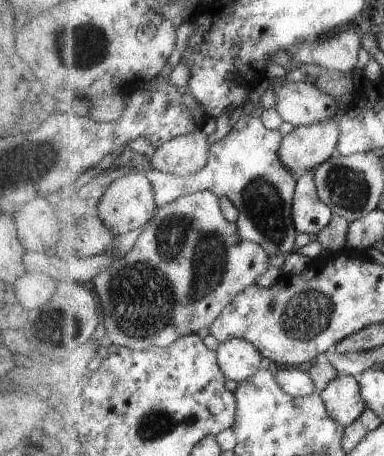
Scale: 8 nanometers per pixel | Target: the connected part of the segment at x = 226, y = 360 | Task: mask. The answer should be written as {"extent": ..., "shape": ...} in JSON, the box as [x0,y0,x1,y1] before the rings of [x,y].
{"extent":[217,338,263,384],"shape":[[[232,338],[221,343],[217,349],[217,356],[227,379],[232,379],[238,384],[252,378],[260,370],[263,357],[251,341],[242,338]]]}

